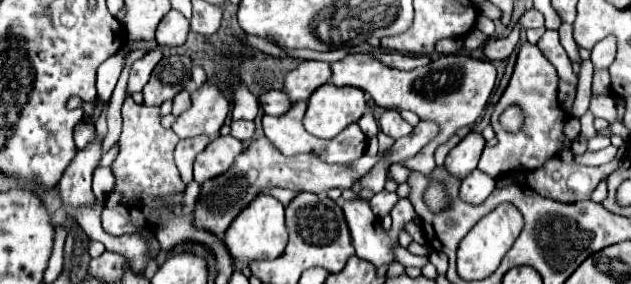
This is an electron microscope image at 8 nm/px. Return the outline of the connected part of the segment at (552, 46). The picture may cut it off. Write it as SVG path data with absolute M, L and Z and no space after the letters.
M547 31L547 33L539 39L537 47L539 47L541 53L555 65L557 75L559 75L561 79L571 81L571 83L575 85L578 84L578 76L573 75L573 71L571 71L571 59L567 57L563 45L559 43L559 35L557 35L557 31Z

